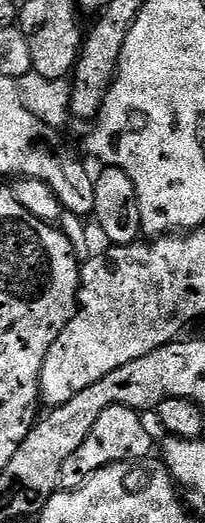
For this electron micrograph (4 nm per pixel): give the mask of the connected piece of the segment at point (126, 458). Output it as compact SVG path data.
M114 405L98 417L94 423L94 429L90 429L90 437L82 441L81 447L68 458L66 465L62 465L62 477L60 478L59 490L77 491L94 473L98 473L107 467L117 465L133 465L139 459L144 459L152 451L152 435L148 427L143 423L141 412Z

